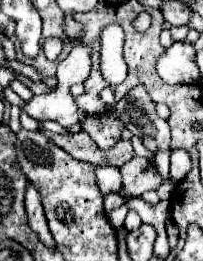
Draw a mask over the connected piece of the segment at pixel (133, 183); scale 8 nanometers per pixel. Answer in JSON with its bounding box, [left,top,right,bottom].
[122,156,164,196]

